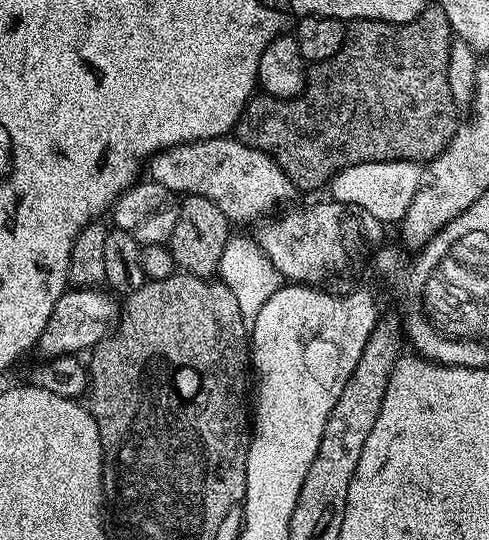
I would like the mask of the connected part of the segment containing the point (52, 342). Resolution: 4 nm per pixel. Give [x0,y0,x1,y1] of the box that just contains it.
[38,288,121,359]

